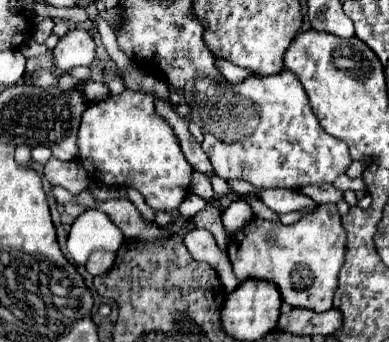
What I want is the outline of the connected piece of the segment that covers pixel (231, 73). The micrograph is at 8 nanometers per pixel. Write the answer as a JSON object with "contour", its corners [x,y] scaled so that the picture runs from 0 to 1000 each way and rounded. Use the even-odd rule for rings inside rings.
{"contour":[[[560,170],[560,181],[566,181],[571,216],[576,216],[591,240],[612,240],[612,234],[622,234],[622,228],[632,228],[632,222],[643,216],[643,205],[617,199],[617,193],[591,193],[581,175],[566,175],[566,170]]]}

